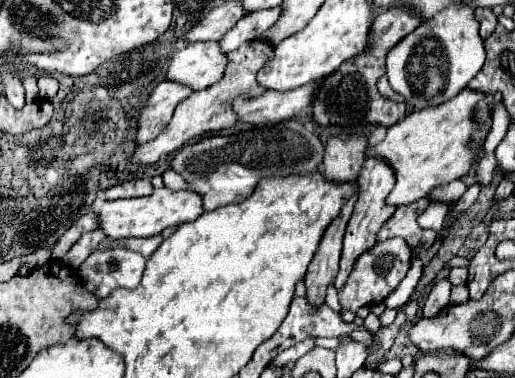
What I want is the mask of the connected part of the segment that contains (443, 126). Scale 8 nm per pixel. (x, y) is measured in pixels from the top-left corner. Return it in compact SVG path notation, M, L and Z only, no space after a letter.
M465 88L443 106L411 112L401 122L387 128L387 136L383 142L369 146L367 154L385 158L397 174L395 190L391 190L391 194L387 196L389 204L411 204L419 198L425 198L433 188L463 178L469 172L471 164L479 156L479 148L471 146L471 138L481 128L481 124L475 122L473 112L477 104L487 96L487 92Z

